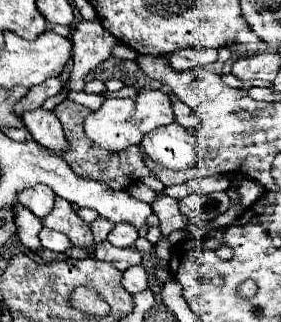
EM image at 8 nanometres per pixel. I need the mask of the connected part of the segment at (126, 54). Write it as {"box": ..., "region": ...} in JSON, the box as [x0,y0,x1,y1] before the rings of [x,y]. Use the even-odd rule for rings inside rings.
{"box":[112,42,136,60],"region":[[[116,42],[118,46],[112,50],[112,56],[116,56],[116,58],[120,58],[120,60],[134,60],[136,58],[136,52],[130,48],[130,46],[126,46],[126,44],[122,44],[122,42]]]}

